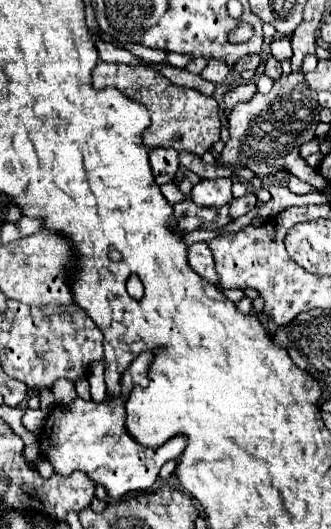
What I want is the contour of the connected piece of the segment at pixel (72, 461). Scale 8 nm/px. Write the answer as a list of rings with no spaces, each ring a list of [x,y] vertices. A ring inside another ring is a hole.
[[[77,398],[67,406],[55,406],[39,436],[41,454],[51,462],[53,472],[63,476],[69,476],[75,470],[85,472],[95,484],[101,484],[113,500],[119,500],[129,492],[151,488],[159,478],[161,466],[181,456],[185,450],[185,438],[175,436],[157,450],[143,448],[125,430],[123,402],[123,398],[115,398],[95,404],[93,400],[85,402]]]

